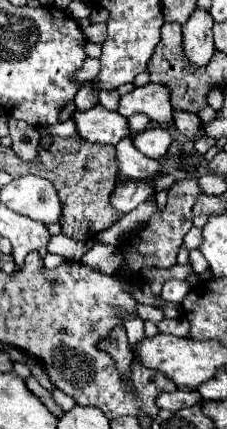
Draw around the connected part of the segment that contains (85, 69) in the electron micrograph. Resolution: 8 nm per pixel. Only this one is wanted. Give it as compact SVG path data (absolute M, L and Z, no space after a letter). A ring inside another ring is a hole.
M84 59L84 63L82 63L82 67L72 75L72 81L76 81L76 83L84 83L84 81L94 81L96 79L96 75L98 75L98 71L100 71L100 61L98 59Z

